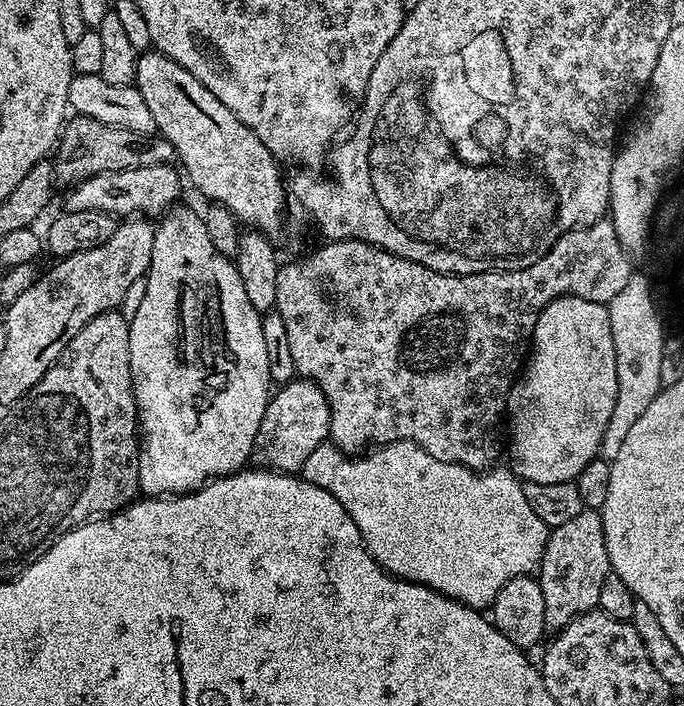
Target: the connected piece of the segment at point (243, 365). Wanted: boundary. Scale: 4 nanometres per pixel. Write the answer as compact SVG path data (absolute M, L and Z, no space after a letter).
M173 207L163 213L162 219L155 225L154 250L150 258L146 277L146 294L139 303L137 312L130 317L130 366L132 367L132 392L136 396L136 418L138 421L138 439L140 441L140 461L138 462L138 478L140 492L148 498L164 498L169 494L194 492L204 487L209 480L217 476L228 476L231 472L239 472L249 463L254 438L258 434L258 426L262 422L262 414L266 414L270 381L266 370L266 341L262 338L260 325L261 313L250 306L246 298L246 290L242 290L242 278L238 278L235 263L229 257L218 254L214 250L214 242L210 242L206 234L203 215L192 208Z

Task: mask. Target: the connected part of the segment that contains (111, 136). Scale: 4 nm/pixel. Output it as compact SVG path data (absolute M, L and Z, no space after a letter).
M73 115L65 123L62 135L54 149L54 176L64 186L80 183L99 172L121 172L127 168L149 168L171 165L176 160L176 151L166 138L159 134L147 136L129 128L115 128L94 118Z

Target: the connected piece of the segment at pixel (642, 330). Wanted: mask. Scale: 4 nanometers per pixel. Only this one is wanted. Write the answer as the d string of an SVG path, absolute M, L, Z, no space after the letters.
M634 274L624 286L614 294L607 305L610 334L616 351L617 390L614 398L614 412L610 414L610 422L606 422L604 437L600 443L600 456L611 462L618 458L618 449L629 432L630 426L642 418L646 406L656 396L661 387L658 366L662 356L662 346L666 329L660 325L660 316L652 309L652 288L648 280L640 274Z

